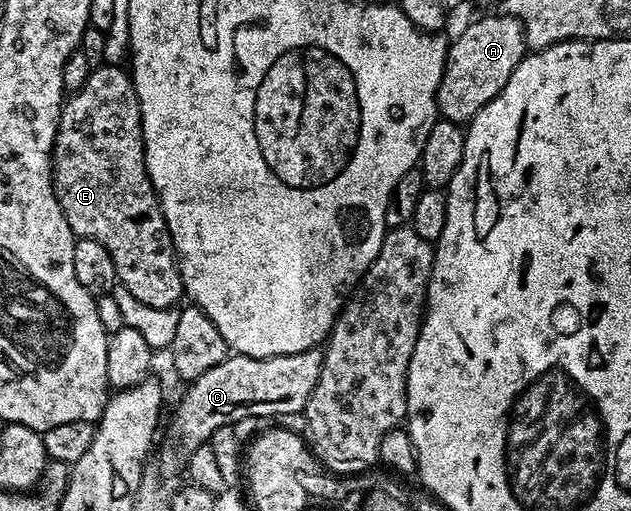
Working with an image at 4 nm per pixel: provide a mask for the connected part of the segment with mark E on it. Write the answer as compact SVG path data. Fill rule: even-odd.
M100 65L92 68L89 79L75 93L70 94L63 102L63 108L59 110L59 126L55 136L55 148L51 151L51 180L55 184L55 194L61 203L61 211L65 211L65 219L69 219L69 227L75 232L76 238L96 240L105 247L113 259L113 267L116 268L118 284L123 285L143 305L149 307L161 307L169 309L180 304L179 297L184 296L183 280L179 278L179 267L175 259L175 248L169 235L169 227L163 218L163 212L159 206L159 196L155 193L153 183L147 174L147 164L143 154L143 124L141 123L141 111L135 85L131 81L130 72L126 68L117 65Z

